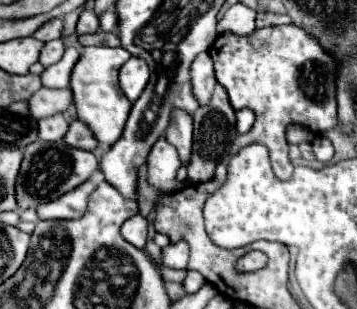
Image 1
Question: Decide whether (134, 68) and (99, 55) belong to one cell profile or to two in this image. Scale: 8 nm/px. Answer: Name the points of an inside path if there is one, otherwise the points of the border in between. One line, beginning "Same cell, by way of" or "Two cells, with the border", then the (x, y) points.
Two cells, with the border (131, 56), (131, 58), (120, 68), (119, 83), (121, 89), (124, 91), (124, 94), (127, 96), (127, 99), (130, 100), (130, 102), (132, 103)

